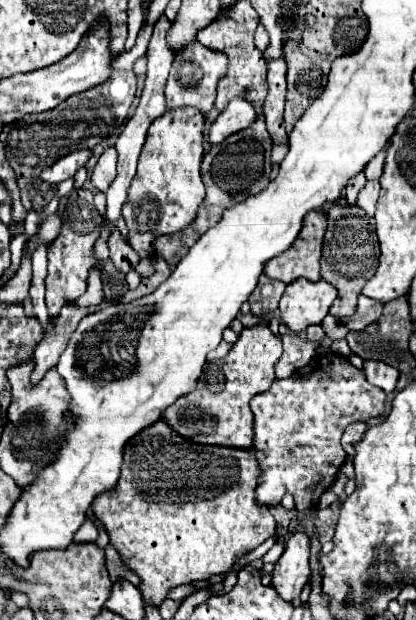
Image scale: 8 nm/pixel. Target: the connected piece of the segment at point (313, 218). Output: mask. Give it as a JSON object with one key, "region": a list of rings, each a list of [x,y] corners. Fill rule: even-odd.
{"region":[[[322,211],[308,213],[304,217],[304,225],[300,231],[298,241],[282,253],[268,261],[268,269],[264,273],[270,279],[278,279],[290,283],[298,277],[306,277],[310,281],[320,279],[320,255],[322,255],[322,241],[328,227],[328,215]]]}

